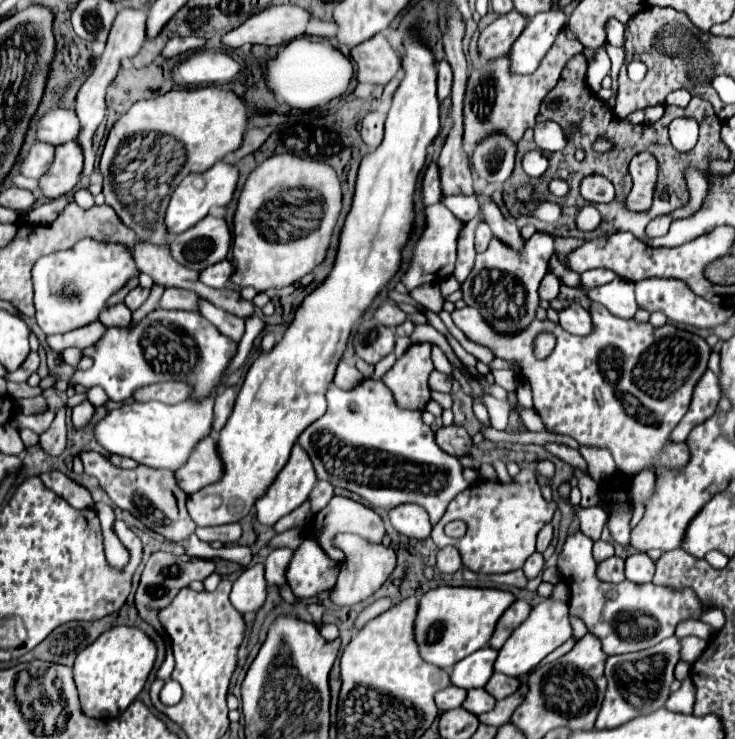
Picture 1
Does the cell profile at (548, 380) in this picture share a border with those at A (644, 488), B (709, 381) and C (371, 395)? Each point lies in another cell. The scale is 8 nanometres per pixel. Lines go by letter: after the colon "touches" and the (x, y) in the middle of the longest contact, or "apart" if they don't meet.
A: touches (643, 470)
B: touches (685, 412)
C: apart

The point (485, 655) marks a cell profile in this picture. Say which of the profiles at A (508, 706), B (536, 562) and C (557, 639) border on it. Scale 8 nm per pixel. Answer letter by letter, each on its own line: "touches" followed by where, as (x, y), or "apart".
A: apart
B: apart
C: touches (494, 662)

